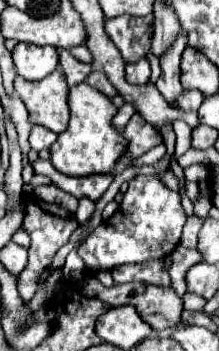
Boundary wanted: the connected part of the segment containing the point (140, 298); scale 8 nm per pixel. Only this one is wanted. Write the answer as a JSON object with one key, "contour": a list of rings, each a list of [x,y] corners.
{"contour":[[[89,277],[81,289],[79,289],[85,297],[93,297],[93,299],[101,299],[113,307],[117,305],[133,305],[137,309],[137,313],[141,315],[141,319],[145,319],[153,331],[163,331],[163,329],[177,329],[181,325],[181,311],[183,311],[183,301],[177,297],[177,293],[173,289],[161,289],[161,287],[145,287],[145,285],[137,285],[137,283],[125,283],[125,285],[117,285],[117,287],[103,287],[95,277]]]}

